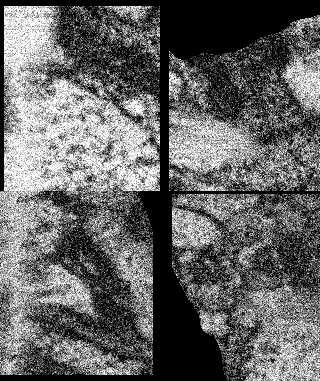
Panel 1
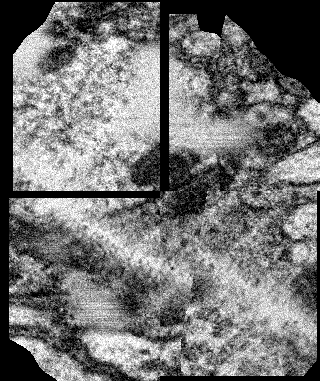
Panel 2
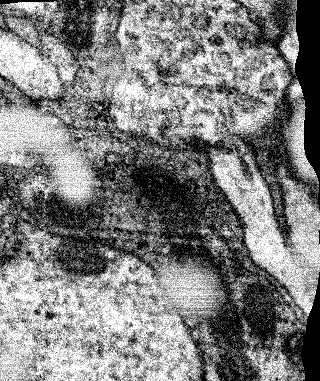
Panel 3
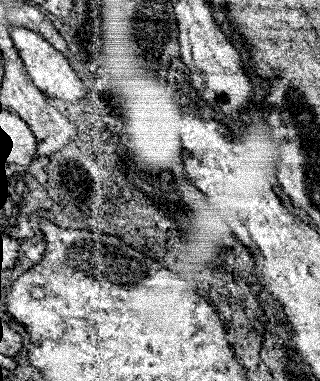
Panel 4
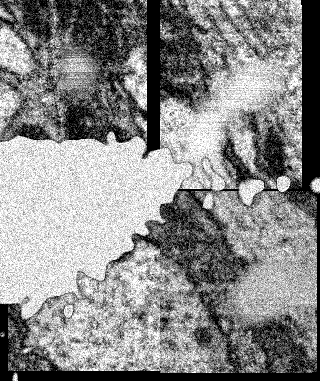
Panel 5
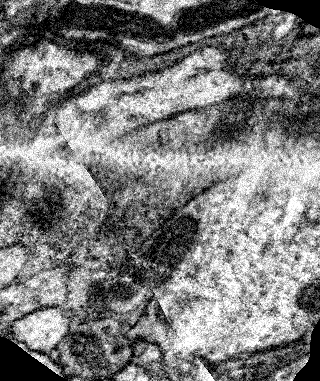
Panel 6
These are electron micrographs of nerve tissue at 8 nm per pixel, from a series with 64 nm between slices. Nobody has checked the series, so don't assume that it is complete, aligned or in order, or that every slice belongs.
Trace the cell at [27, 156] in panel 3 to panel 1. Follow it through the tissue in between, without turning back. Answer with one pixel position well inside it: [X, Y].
[188, 229]

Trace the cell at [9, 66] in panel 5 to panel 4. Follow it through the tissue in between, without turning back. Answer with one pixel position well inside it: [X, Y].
[50, 73]

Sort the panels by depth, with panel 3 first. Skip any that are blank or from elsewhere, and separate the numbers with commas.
3, 2, 1, 6, 4, 5

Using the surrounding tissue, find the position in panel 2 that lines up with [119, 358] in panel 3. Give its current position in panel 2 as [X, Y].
[61, 124]

